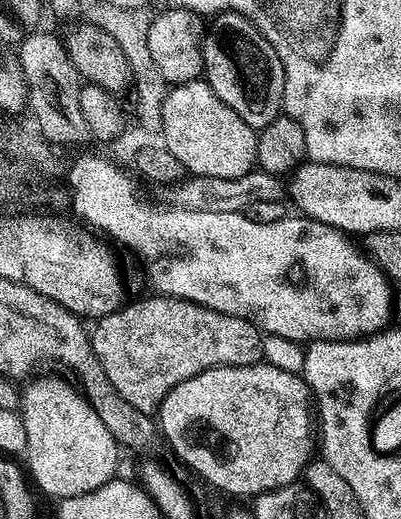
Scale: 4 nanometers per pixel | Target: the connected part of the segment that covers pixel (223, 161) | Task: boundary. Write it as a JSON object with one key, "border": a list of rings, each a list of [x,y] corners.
{"border":[[[203,79],[175,85],[164,99],[159,123],[164,127],[163,147],[168,148],[191,175],[242,178],[242,174],[257,167],[257,129],[246,126]]]}

